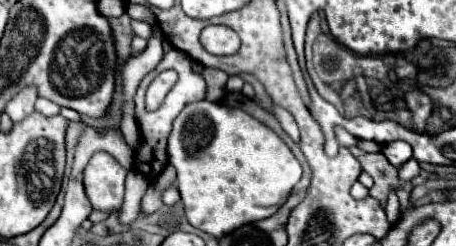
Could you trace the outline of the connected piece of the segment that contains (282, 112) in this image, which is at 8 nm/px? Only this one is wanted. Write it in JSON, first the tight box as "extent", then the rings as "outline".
{"extent":[272,105,300,143],"outline":[[[274,105],[274,111],[272,111],[272,113],[274,113],[276,119],[280,121],[282,129],[292,137],[292,141],[294,141],[294,143],[300,143],[300,133],[298,133],[298,125],[296,125],[294,117],[292,117],[286,109],[282,109],[282,107],[278,107],[278,105]]]}

